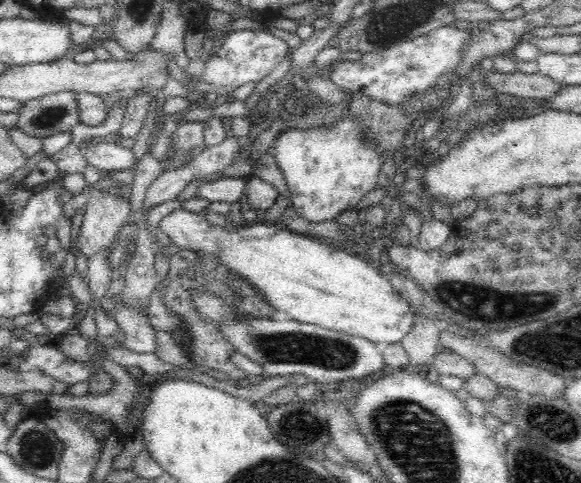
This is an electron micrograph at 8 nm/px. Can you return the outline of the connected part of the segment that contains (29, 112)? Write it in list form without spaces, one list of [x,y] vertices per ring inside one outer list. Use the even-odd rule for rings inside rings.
[[[70,91],[52,93],[25,101],[16,109],[16,127],[39,139],[60,132],[70,132],[78,123],[77,95]]]

